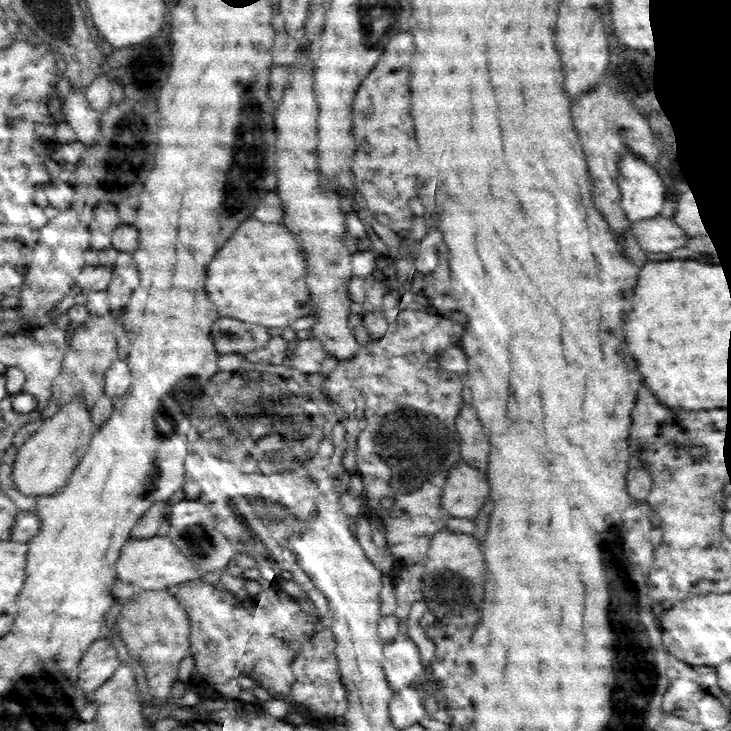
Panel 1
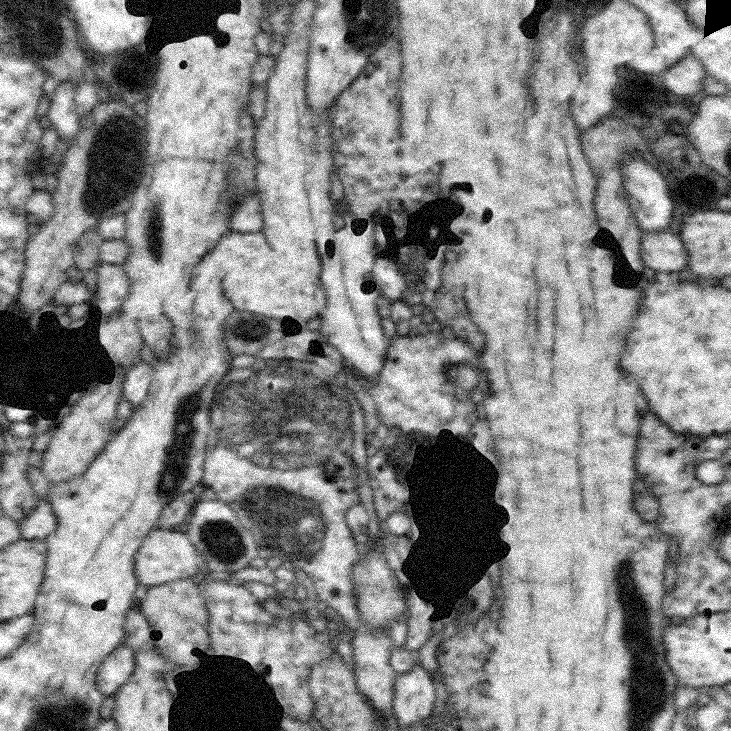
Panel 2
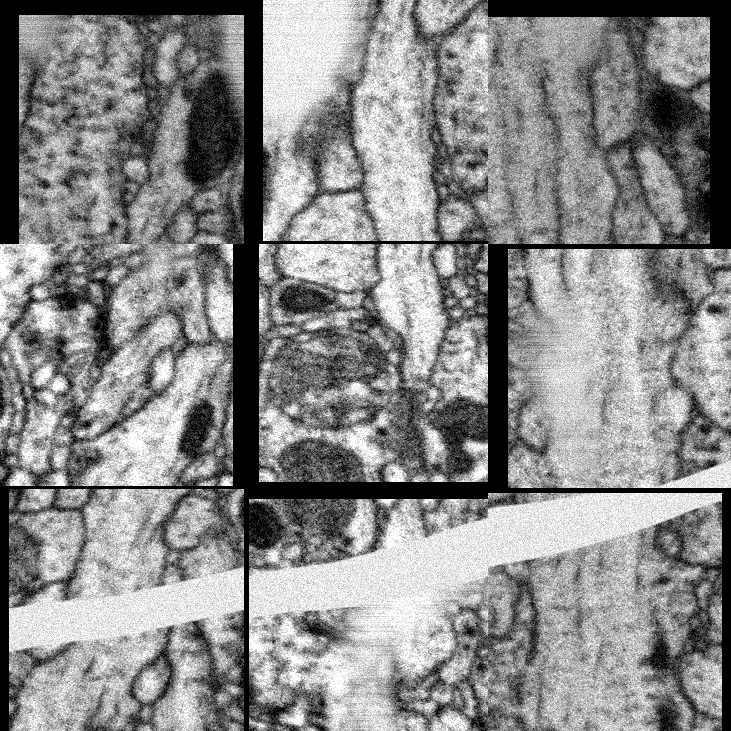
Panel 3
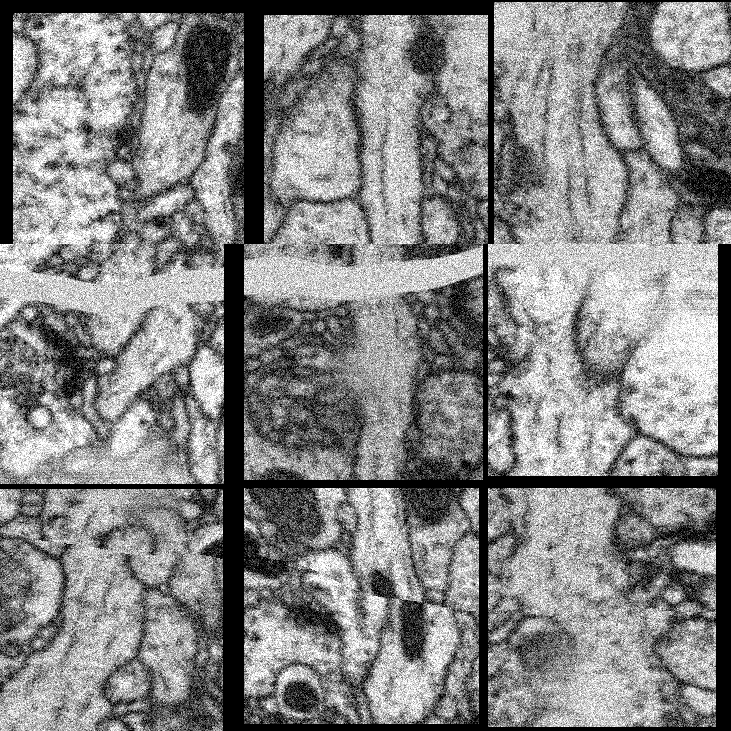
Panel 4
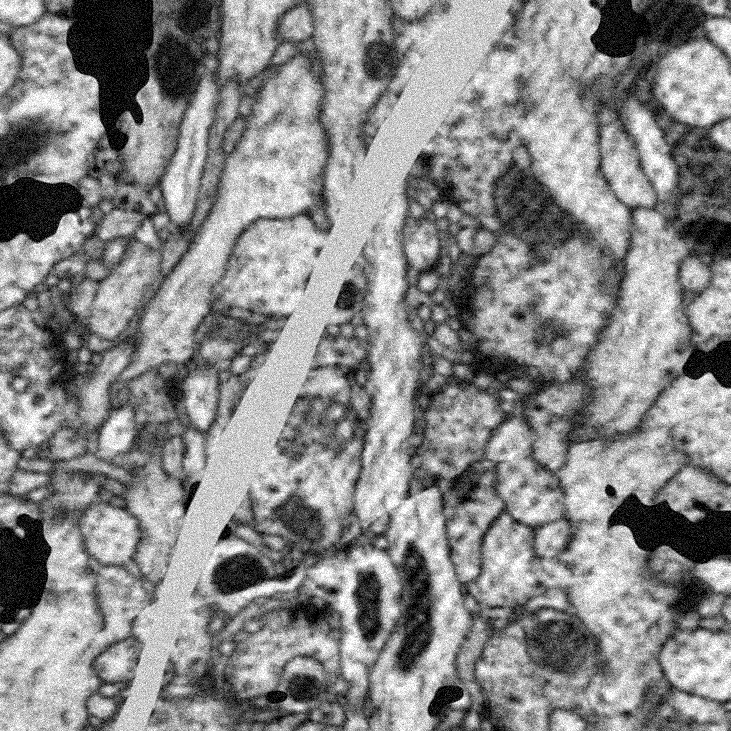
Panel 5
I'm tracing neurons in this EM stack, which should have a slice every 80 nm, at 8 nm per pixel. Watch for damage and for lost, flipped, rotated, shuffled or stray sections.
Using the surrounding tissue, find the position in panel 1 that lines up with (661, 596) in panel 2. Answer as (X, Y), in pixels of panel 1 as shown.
(649, 576)

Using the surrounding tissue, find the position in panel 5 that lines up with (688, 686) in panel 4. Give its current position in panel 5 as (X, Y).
(697, 697)

